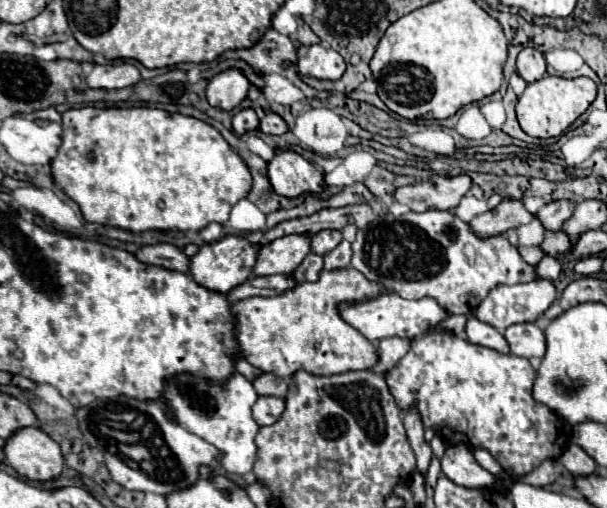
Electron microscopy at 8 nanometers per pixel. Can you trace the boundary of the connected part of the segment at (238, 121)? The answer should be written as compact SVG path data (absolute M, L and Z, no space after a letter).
M251 108L241 110L241 112L237 112L237 114L233 116L233 130L235 130L235 134L239 134L239 136L255 130L257 126L259 126L259 118L257 118L255 110L251 110Z

